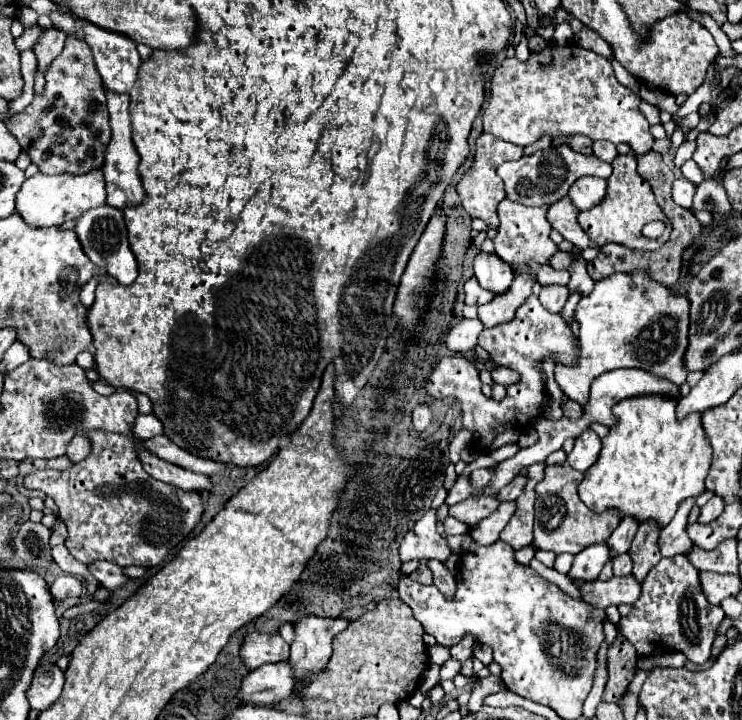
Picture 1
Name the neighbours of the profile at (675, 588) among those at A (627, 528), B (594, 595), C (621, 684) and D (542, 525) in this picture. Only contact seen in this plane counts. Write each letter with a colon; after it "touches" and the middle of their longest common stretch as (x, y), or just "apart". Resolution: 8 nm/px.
A: apart
B: touches (640, 595)
C: touches (629, 641)
D: apart

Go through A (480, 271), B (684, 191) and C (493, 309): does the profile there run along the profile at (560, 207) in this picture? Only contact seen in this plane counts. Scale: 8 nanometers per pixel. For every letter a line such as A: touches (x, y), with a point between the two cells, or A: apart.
A: apart
B: apart
C: touches (547, 218)

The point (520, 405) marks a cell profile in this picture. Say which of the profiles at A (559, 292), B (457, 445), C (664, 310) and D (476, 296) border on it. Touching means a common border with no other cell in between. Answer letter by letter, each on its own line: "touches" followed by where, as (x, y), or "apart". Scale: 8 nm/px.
A: touches (545, 307)
B: touches (470, 435)
C: touches (577, 360)
D: apart

